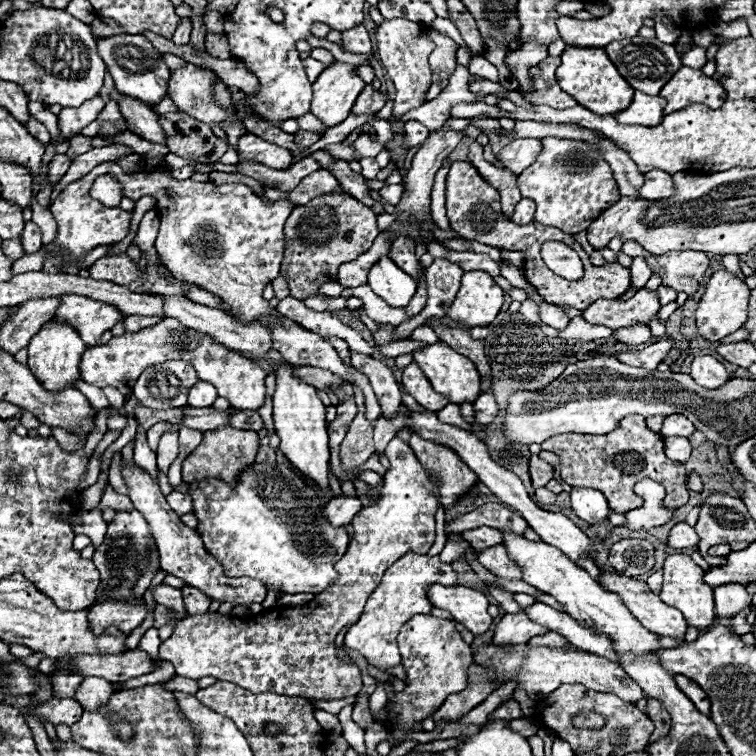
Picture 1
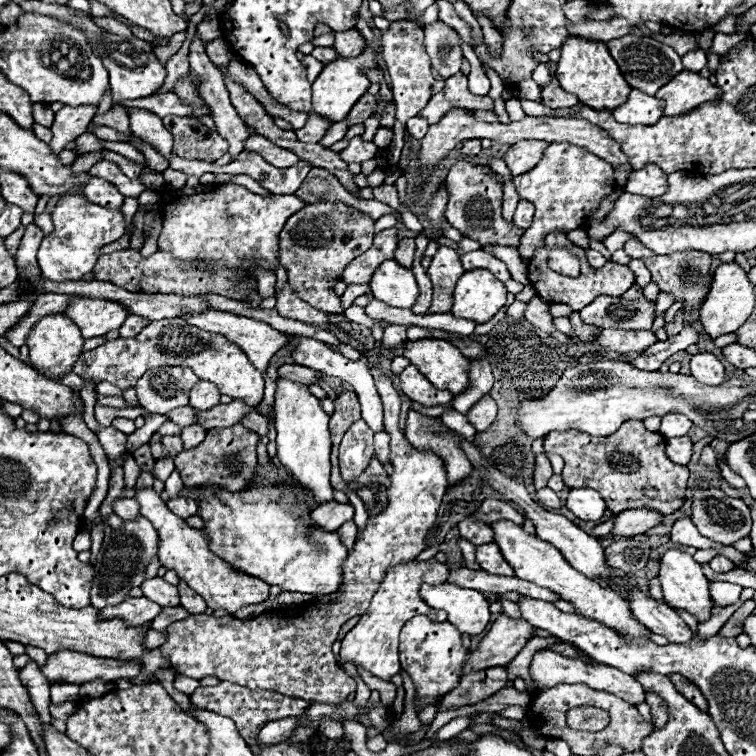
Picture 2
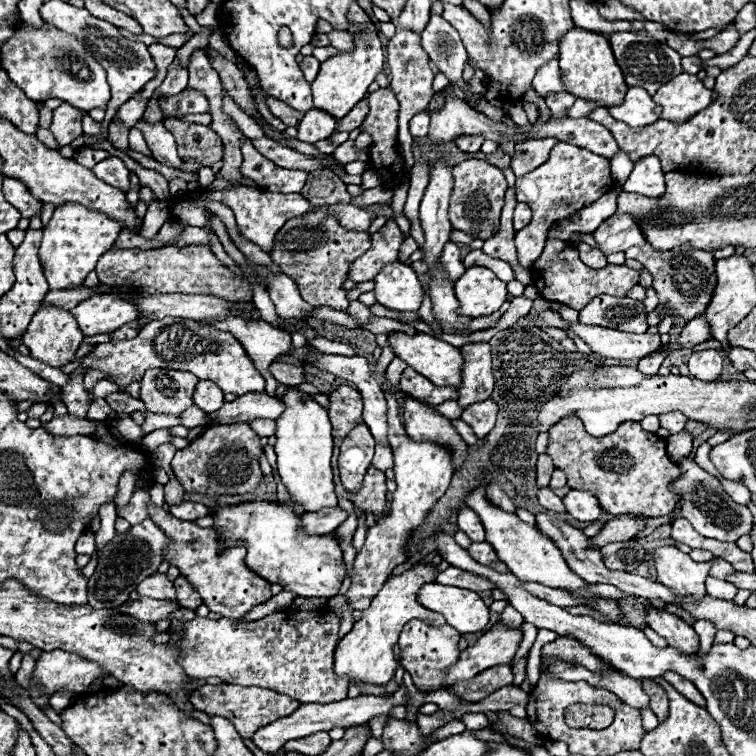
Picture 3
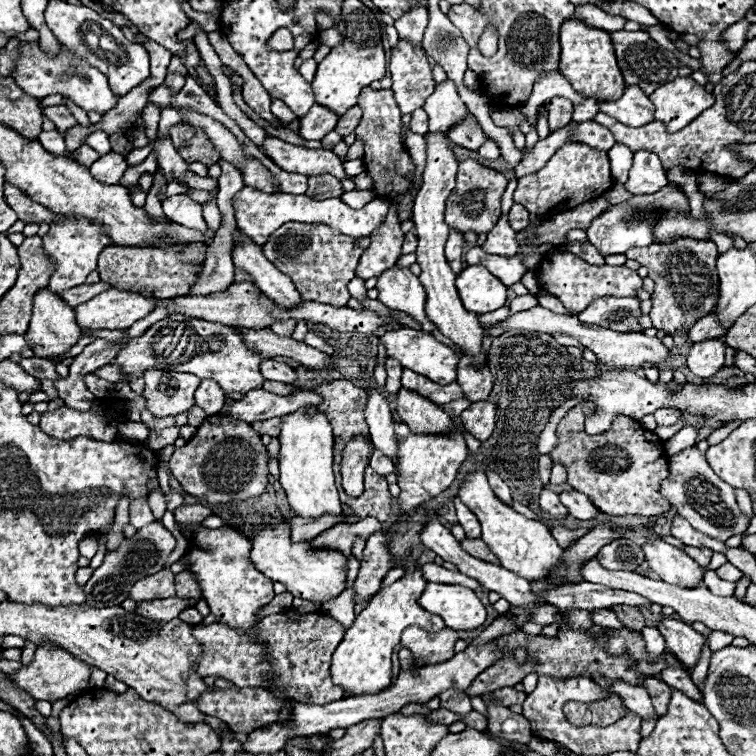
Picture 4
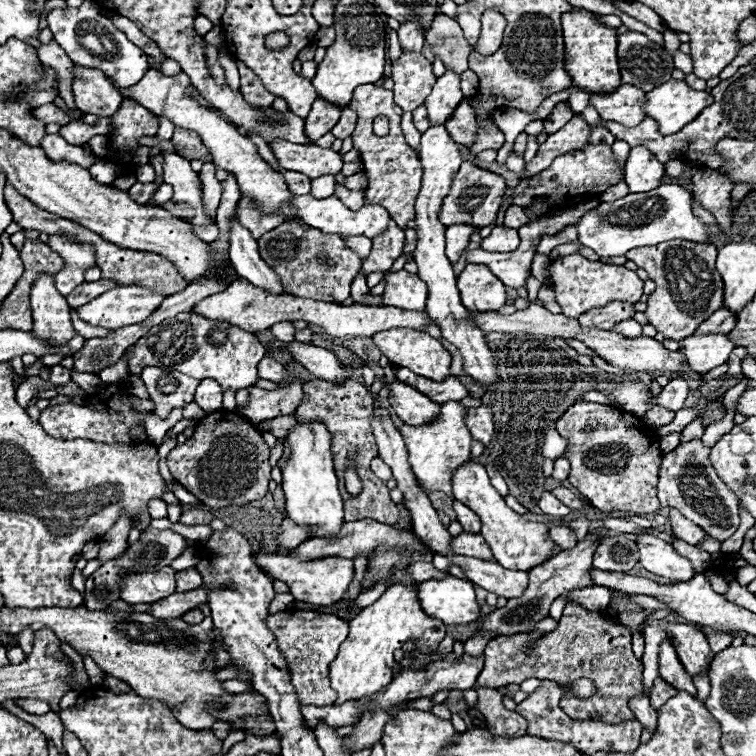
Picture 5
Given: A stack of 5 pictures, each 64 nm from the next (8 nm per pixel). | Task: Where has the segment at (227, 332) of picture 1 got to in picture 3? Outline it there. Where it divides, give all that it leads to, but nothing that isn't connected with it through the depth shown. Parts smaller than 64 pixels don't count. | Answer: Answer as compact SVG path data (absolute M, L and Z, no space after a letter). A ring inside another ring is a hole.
M226 318L226 320L200 320L202 324L212 324L220 330L232 332L236 336L236 340L246 348L248 356L252 358L252 362L256 364L256 368L262 372L266 386L265 392L269 396L276 395L278 382L270 374L268 374L268 366L270 362L274 362L276 356L288 352L298 360L308 358L310 350L308 348L292 348L292 340L290 340L290 332L282 332L278 328L272 328L268 322L264 320L254 320L254 322L246 322L244 318Z

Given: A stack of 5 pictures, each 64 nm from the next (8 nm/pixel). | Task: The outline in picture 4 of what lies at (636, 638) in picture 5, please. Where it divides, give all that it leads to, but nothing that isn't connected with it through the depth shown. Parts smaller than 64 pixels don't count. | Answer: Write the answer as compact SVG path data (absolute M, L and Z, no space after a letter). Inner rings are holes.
M610 609L590 610L592 620L594 623L608 628L626 628L621 623L616 614Z

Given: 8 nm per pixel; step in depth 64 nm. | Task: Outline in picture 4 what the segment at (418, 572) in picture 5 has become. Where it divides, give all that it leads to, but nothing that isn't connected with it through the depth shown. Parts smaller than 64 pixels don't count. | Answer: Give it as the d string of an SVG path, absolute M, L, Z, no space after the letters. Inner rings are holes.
M422 564L422 566L418 566L418 570L422 572L424 580L428 580L428 582L462 584L462 586L468 586L468 588L472 588L472 590L480 588L480 584L478 584L474 578L470 578L470 576L466 576L466 574L460 574L460 572L450 572L450 570L446 570L446 568L442 568L442 566L436 566L436 564Z

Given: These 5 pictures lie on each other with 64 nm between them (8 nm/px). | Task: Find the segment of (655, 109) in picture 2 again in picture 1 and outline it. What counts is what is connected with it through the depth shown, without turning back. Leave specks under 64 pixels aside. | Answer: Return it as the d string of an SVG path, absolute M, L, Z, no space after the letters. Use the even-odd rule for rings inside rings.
M640 90L634 92L630 106L616 114L620 124L642 124L642 126L658 126L664 116L666 100L662 96L648 96Z

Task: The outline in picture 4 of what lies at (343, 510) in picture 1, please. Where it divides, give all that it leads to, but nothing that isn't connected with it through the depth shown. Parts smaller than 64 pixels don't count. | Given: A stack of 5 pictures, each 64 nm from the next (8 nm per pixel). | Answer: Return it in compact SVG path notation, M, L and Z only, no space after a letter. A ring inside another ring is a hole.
M322 516L318 520L302 520L302 518L290 518L290 540L292 542L304 542L304 540L312 540L318 534L322 534L324 530L332 528L334 524L342 522L344 516Z

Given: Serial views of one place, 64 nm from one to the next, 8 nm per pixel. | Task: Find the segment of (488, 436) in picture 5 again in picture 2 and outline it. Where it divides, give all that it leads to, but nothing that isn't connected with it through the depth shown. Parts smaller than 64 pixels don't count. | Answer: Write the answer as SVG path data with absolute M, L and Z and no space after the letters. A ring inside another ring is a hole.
M484 396L482 400L478 400L468 412L466 418L468 422L476 428L476 432L484 432L488 430L488 426L492 426L492 422L496 420L496 402L490 396Z

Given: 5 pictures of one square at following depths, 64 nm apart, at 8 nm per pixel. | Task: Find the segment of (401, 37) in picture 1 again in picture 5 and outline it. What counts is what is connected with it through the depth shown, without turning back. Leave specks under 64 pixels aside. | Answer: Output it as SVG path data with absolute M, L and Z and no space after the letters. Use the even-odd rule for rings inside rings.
M408 52L392 64L390 78L394 80L394 102L404 112L412 112L420 104L424 104L436 82L430 60L426 60L422 54Z

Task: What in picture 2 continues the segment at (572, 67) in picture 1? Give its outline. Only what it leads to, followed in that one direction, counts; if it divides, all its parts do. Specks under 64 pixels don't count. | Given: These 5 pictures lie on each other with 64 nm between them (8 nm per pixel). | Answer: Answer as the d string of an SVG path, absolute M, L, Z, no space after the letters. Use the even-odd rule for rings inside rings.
M568 36L566 42L562 44L556 78L566 92L576 94L582 104L596 108L596 110L604 110L604 108L612 110L612 108L624 104L628 100L628 92L632 90L628 86L628 82L624 80L616 62L612 60L608 46L604 42L584 40L578 36Z

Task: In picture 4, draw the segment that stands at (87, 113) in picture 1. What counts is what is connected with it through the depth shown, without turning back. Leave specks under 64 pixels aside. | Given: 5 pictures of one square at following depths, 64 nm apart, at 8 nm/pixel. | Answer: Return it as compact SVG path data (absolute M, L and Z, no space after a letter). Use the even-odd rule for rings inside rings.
M46 106L46 108L42 108L42 114L56 124L56 130L58 130L60 134L66 132L68 128L76 126L76 120L74 120L74 116L68 112L66 106Z

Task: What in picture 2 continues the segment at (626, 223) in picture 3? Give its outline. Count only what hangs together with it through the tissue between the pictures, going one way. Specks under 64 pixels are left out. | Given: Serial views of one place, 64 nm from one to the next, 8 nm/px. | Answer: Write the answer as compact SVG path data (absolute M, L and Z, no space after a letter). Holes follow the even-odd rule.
M616 228L610 236L604 238L604 246L606 246L608 252L616 252L616 250L624 248L624 244L626 244L628 240L634 240L634 236L632 236L630 232L624 232L622 228Z

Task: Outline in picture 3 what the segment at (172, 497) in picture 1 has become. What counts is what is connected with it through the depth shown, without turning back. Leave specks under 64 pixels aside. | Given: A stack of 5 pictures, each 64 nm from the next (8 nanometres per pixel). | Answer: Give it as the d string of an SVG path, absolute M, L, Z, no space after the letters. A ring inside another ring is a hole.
M182 502L178 506L170 506L170 514L176 516L178 520L198 520L208 516L208 508L204 504L196 504L196 502Z

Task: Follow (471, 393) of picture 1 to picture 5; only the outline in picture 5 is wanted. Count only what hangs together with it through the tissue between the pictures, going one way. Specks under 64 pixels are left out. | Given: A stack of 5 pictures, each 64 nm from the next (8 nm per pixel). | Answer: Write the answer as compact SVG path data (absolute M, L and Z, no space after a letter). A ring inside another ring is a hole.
M392 328L392 330L384 330L384 332L376 332L376 336L372 336L372 340L378 346L378 350L396 366L408 368L408 370L416 372L418 376L424 376L424 378L430 378L436 382L450 376L450 362L452 362L450 352L436 338L428 336L426 332L412 330L412 328Z

